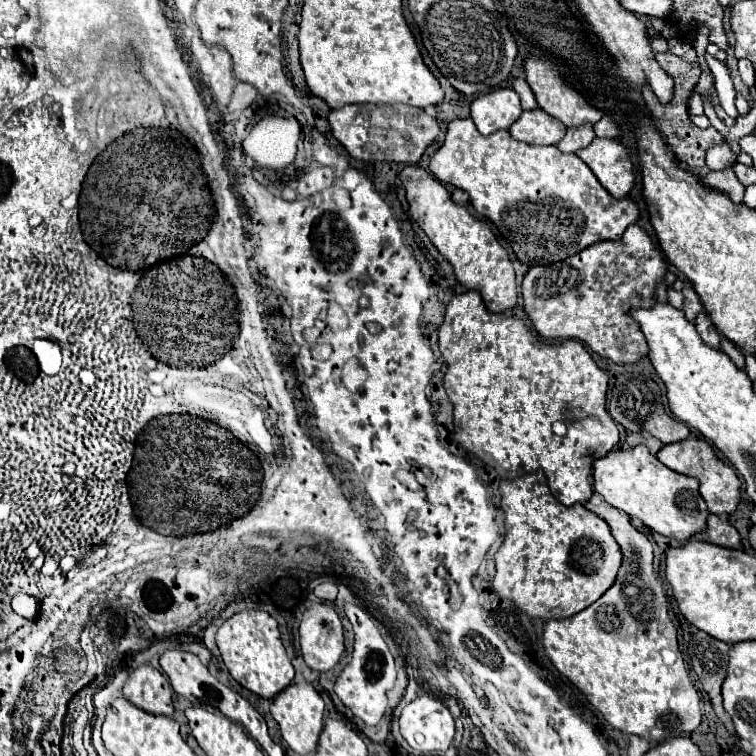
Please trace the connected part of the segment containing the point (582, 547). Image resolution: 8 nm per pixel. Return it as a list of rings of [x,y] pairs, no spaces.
[[[543,471],[517,477],[513,481],[501,481],[499,489],[503,495],[501,509],[505,511],[505,541],[495,553],[495,591],[501,597],[511,599],[529,617],[539,617],[543,621],[571,617],[595,603],[613,585],[621,565],[621,551],[609,531],[609,525],[583,505],[565,507],[559,503],[549,491]]]

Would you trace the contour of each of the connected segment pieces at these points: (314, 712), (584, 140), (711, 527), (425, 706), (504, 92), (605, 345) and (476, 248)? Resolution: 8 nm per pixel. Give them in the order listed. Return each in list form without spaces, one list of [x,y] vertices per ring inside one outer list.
[[[307,681],[291,683],[271,703],[271,715],[279,723],[283,739],[299,755],[315,753],[317,743],[319,743],[319,735],[323,731],[323,713],[325,713],[325,703],[323,703],[321,695],[315,691],[315,687]]]
[[[583,125],[583,127],[569,127],[565,137],[559,141],[559,149],[565,153],[575,153],[583,147],[587,147],[595,139],[593,125]]]
[[[713,513],[707,519],[707,529],[701,531],[697,537],[701,541],[731,547],[731,549],[741,547],[741,537],[739,537],[737,529],[725,517],[719,517],[719,515],[713,515]]]
[[[421,695],[413,703],[405,705],[399,723],[401,735],[417,751],[445,751],[453,743],[453,715],[441,701],[429,695]]]
[[[509,87],[479,95],[471,103],[471,119],[475,121],[481,135],[491,135],[499,129],[509,129],[521,113],[521,99],[517,91]]]
[[[629,225],[619,241],[601,241],[601,243],[597,243],[593,247],[587,247],[585,251],[581,251],[581,253],[577,253],[577,255],[573,255],[573,257],[569,257],[569,259],[565,259],[561,263],[531,267],[527,271],[527,275],[525,275],[525,279],[523,279],[523,291],[521,293],[523,293],[523,301],[525,301],[525,313],[527,313],[527,317],[531,319],[533,327],[537,329],[537,333],[543,339],[577,339],[577,341],[583,341],[585,345],[589,345],[601,357],[607,357],[607,359],[611,359],[617,365],[627,365],[627,363],[637,363],[639,359],[643,359],[643,357],[649,355],[649,345],[645,343],[645,337],[641,335],[641,329],[639,329],[637,321],[629,313],[631,313],[631,309],[649,309],[649,307],[655,305],[655,299],[657,299],[655,297],[655,289],[657,289],[659,283],[663,283],[665,275],[667,275],[667,263],[663,259],[661,249],[653,245],[653,241],[649,239],[649,235],[639,225]]]
[[[409,165],[401,171],[401,183],[407,191],[409,213],[427,233],[429,241],[439,249],[439,253],[453,265],[457,281],[481,293],[485,307],[491,313],[507,313],[517,303],[517,283],[515,271],[509,261],[507,251],[499,245],[491,227],[485,221],[475,219],[465,207],[451,201],[449,191],[437,181],[429,171],[417,165]]]

